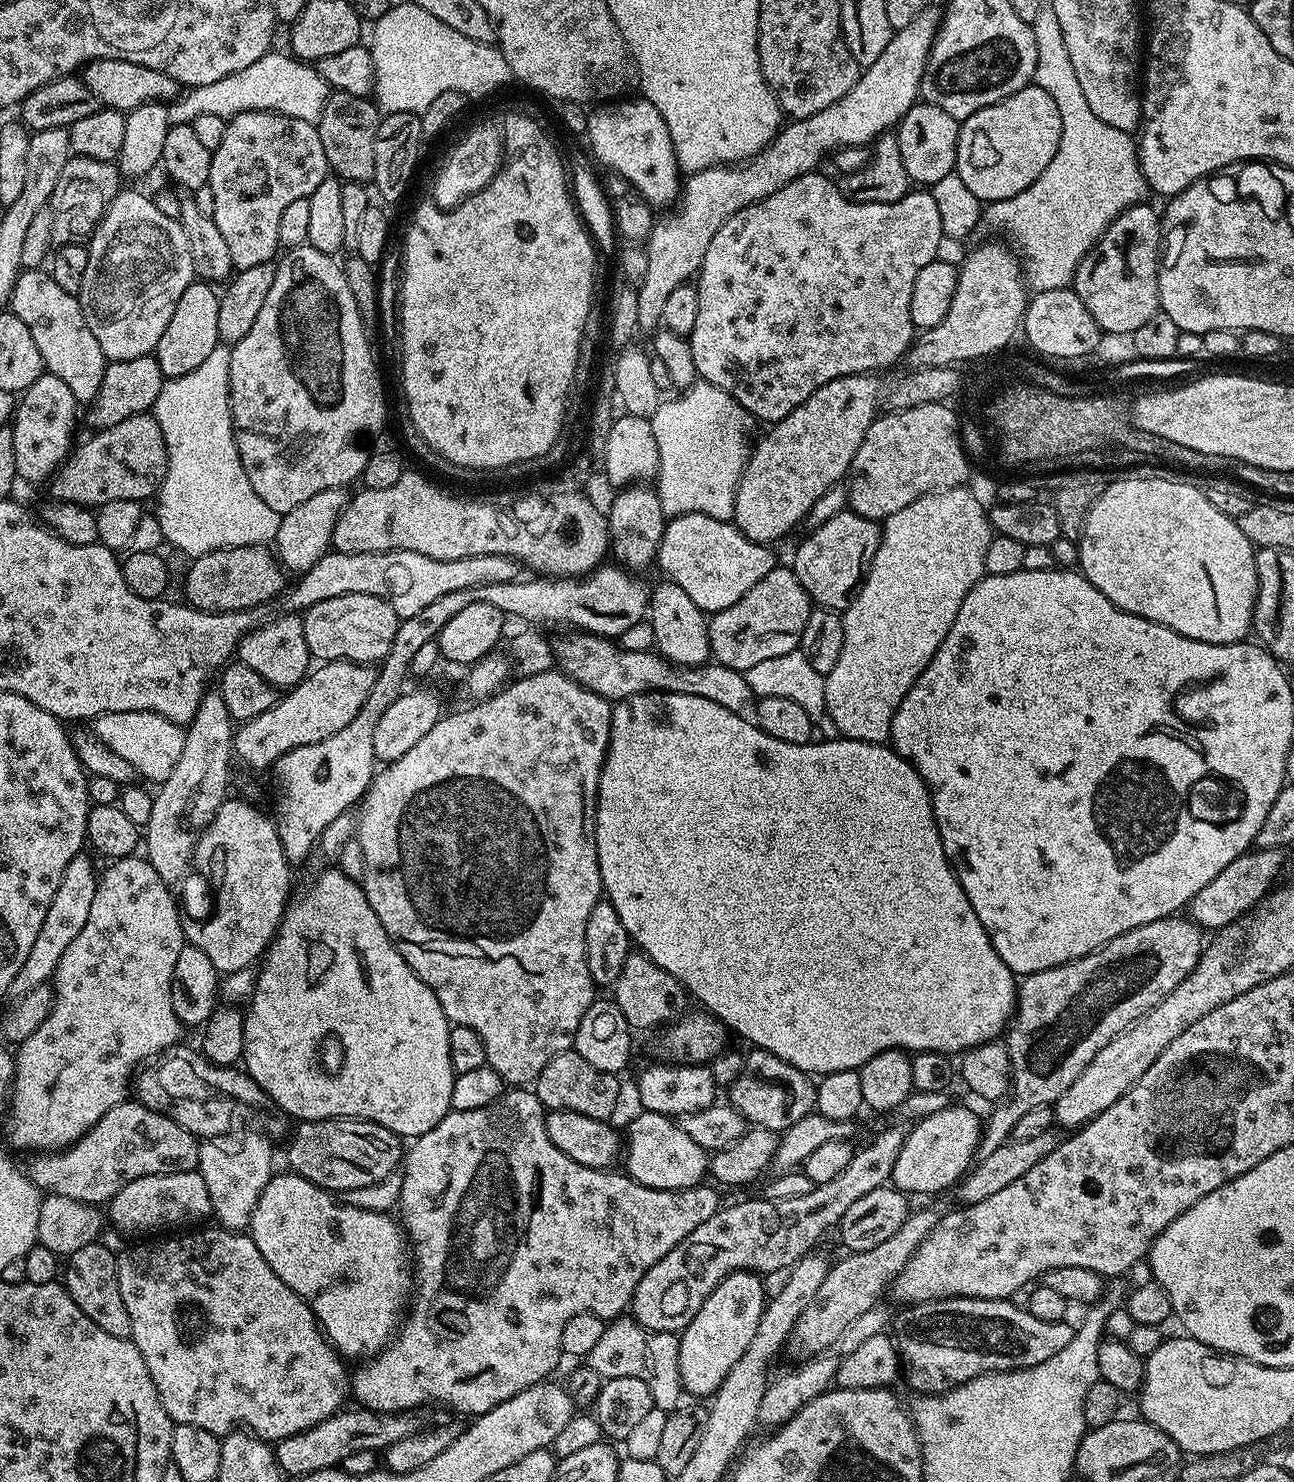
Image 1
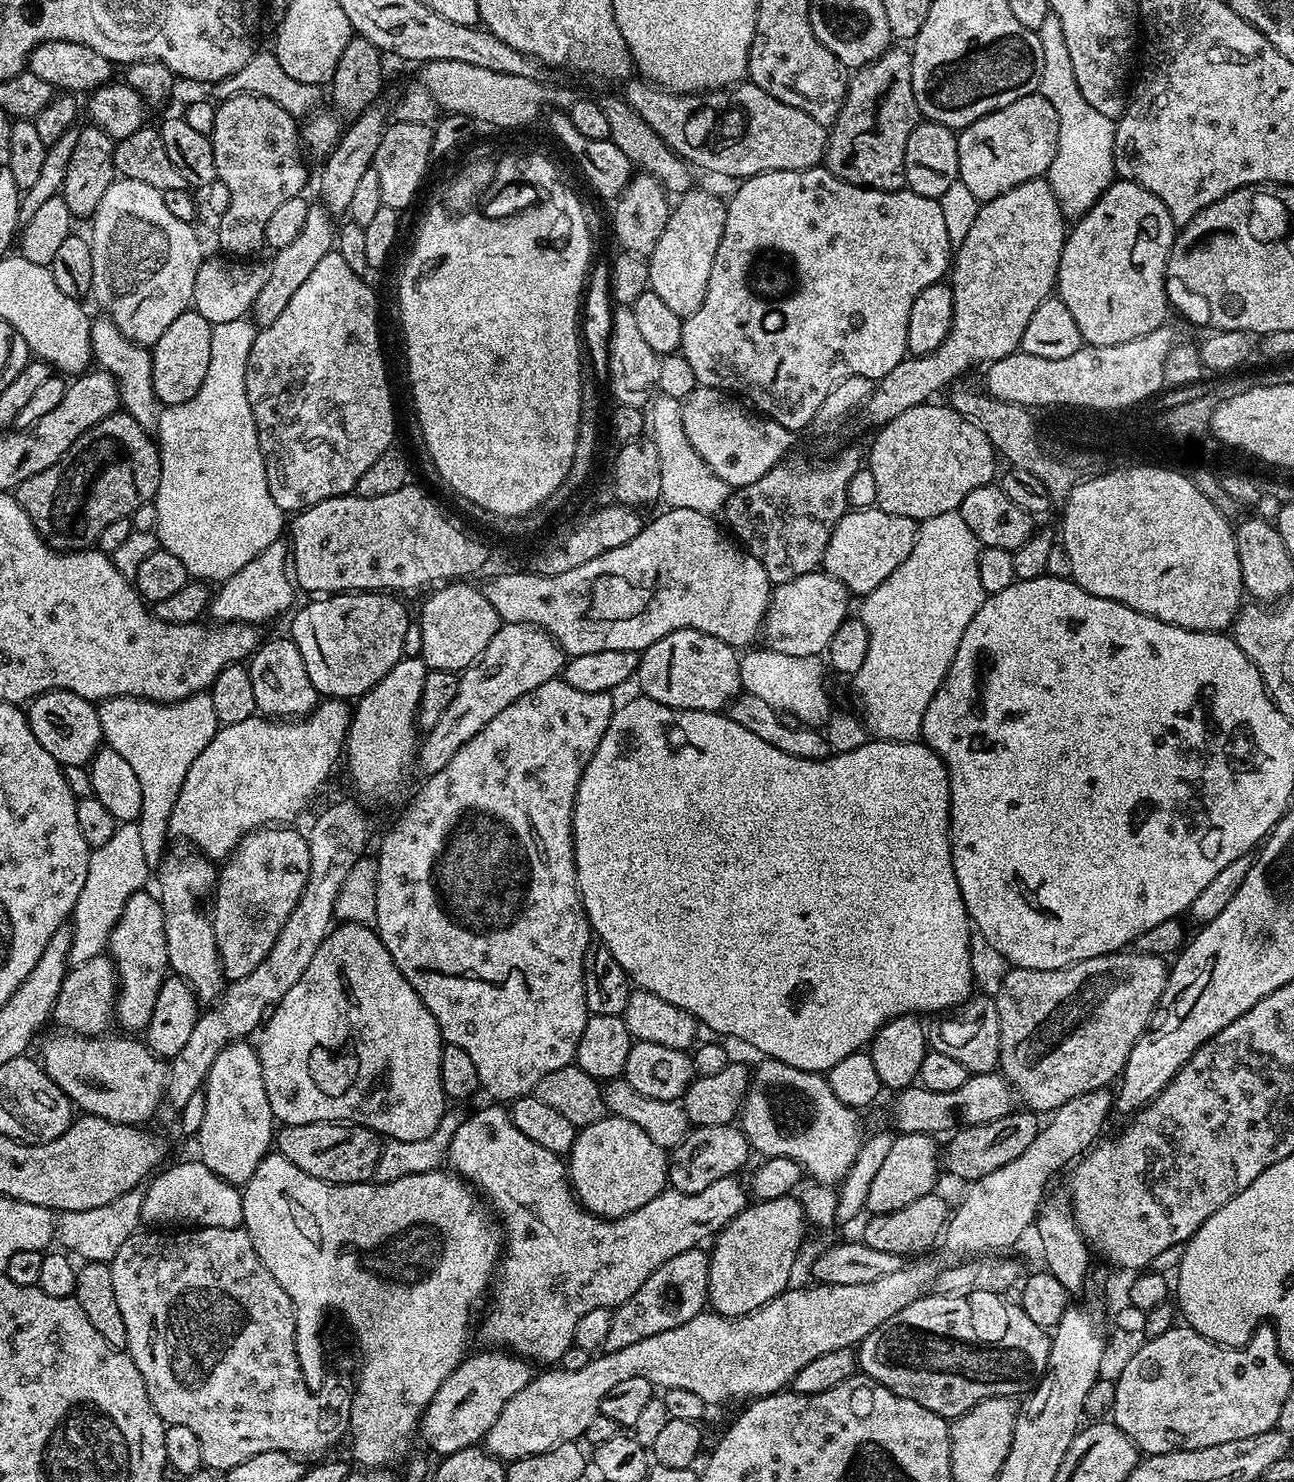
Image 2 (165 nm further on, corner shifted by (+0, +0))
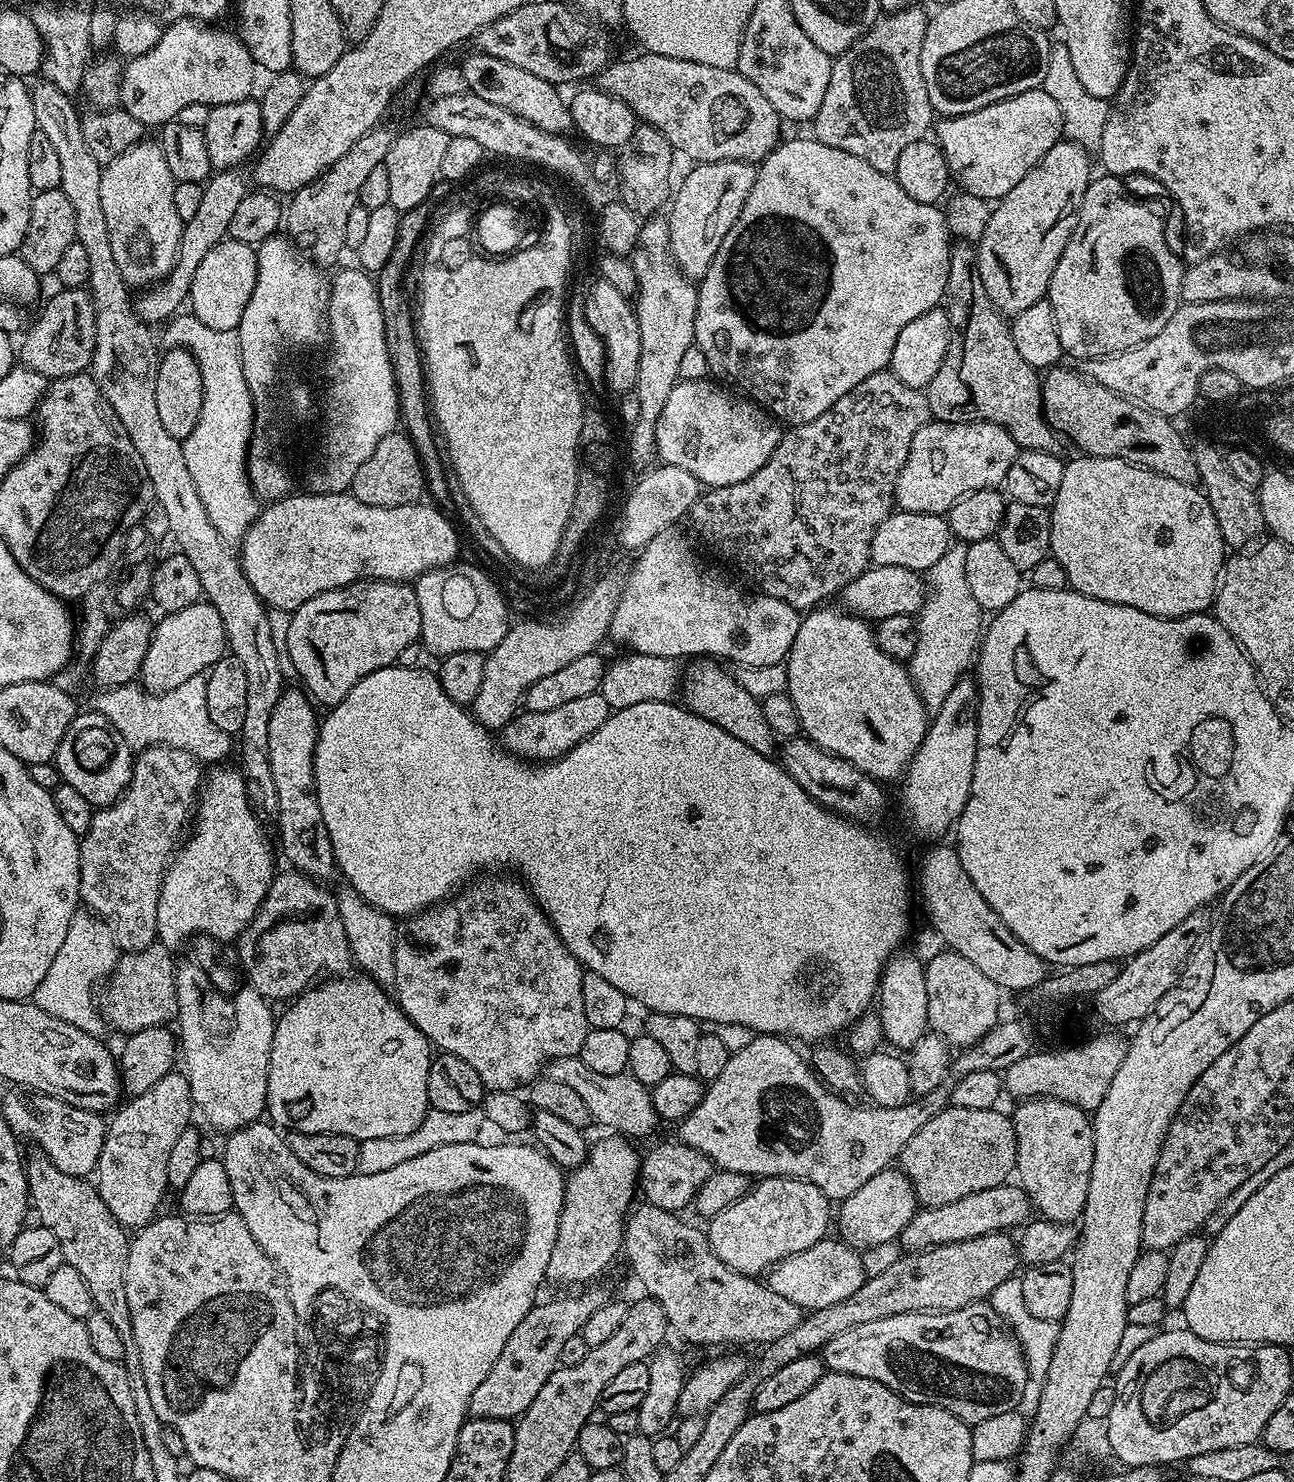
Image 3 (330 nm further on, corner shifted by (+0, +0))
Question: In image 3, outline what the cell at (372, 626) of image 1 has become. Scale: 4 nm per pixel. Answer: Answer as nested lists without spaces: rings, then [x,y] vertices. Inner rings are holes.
[[[360,580],[310,598],[289,620],[287,663],[290,668],[292,663],[300,675],[299,683],[317,705],[331,706],[342,702],[362,678],[393,667],[399,661],[396,659],[420,640],[422,610],[418,610],[411,583]]]

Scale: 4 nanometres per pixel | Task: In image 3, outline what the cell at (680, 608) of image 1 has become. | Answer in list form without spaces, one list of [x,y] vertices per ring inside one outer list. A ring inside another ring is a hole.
[[[696,658],[691,661],[692,664],[688,669],[683,669],[682,679],[678,684],[678,692],[682,699],[683,707],[689,712],[693,712],[696,716],[706,718],[710,722],[714,722],[714,726],[722,726],[722,730],[726,730],[726,734],[734,734],[734,738],[738,738],[738,742],[746,742],[746,746],[750,746],[750,750],[758,750],[758,754],[763,756],[772,756],[777,751],[778,740],[776,744],[776,736],[772,733],[772,728],[768,725],[768,716],[764,713],[764,708],[757,697],[751,696],[744,687],[736,680],[735,675],[723,663],[717,662],[712,658]]]

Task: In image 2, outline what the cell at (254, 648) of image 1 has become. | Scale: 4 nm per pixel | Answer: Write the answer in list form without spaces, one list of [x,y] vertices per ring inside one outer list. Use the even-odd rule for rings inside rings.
[[[291,638],[267,640],[257,647],[246,664],[250,686],[254,686],[257,713],[269,718],[307,716],[318,703],[318,693],[310,682],[310,674],[306,674],[306,662],[302,662],[298,646]]]

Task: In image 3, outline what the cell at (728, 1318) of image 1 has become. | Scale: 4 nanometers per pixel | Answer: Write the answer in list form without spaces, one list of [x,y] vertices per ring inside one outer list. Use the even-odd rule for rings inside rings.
[[[765,1176],[757,1179],[748,1189],[748,1193],[734,1206],[726,1206],[714,1217],[711,1217],[706,1224],[706,1235],[714,1254],[743,1276],[759,1277],[767,1273],[775,1264],[782,1262],[787,1256],[798,1254],[802,1250],[810,1250],[820,1240],[825,1239],[830,1232],[830,1221],[833,1219],[833,1209],[830,1207],[830,1201],[818,1186],[814,1186],[805,1180],[793,1180],[790,1176]]]

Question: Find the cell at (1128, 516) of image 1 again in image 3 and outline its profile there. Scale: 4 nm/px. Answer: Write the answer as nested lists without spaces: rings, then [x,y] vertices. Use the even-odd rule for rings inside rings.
[[[1077,455],[1077,460],[1068,460],[1064,465],[1062,486],[1058,490],[1058,498],[1054,498],[1051,506],[1052,525],[1050,526],[1050,555],[1062,562],[1062,570],[1066,570],[1068,587],[1073,592],[1080,592],[1090,598],[1098,598],[1102,602],[1114,602],[1122,606],[1134,606],[1134,610],[1142,610],[1151,616],[1160,616],[1164,620],[1177,620],[1183,616],[1198,616],[1207,613],[1213,607],[1216,590],[1220,587],[1220,577],[1226,563],[1226,545],[1218,530],[1218,522],[1214,518],[1214,510],[1210,510],[1210,502],[1204,497],[1199,487],[1174,482],[1174,478],[1166,478],[1148,468],[1140,468],[1118,458],[1109,456]]]

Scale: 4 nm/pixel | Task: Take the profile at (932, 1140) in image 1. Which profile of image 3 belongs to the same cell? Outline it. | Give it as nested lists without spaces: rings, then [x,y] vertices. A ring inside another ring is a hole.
[[[889,1166],[874,1174],[870,1182],[865,1182],[858,1190],[854,1190],[850,1198],[839,1201],[838,1211],[834,1216],[834,1228],[835,1231],[836,1228],[840,1231],[837,1232],[839,1239],[854,1249],[880,1248],[891,1240],[892,1243],[899,1241],[906,1222],[910,1222],[917,1211],[916,1191],[911,1182],[899,1167]]]

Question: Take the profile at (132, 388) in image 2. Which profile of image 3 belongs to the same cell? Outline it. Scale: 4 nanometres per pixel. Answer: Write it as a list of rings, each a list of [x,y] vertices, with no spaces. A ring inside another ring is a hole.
[[[33,83],[30,88],[36,131],[46,134],[47,140],[58,153],[62,166],[59,189],[66,194],[66,198],[70,198],[70,206],[74,206],[76,243],[85,248],[86,262],[90,262],[90,278],[86,287],[92,294],[92,305],[96,311],[96,345],[90,375],[98,382],[106,402],[114,406],[118,422],[126,426],[126,434],[130,434],[130,442],[134,442],[134,450],[138,450],[138,458],[142,458],[142,466],[146,466],[155,503],[158,508],[160,504],[164,520],[176,539],[175,547],[183,556],[190,558],[190,563],[198,573],[198,582],[202,582],[203,599],[212,604],[214,610],[218,610],[218,618],[222,618],[227,651],[246,674],[246,718],[242,718],[238,733],[238,768],[243,775],[249,800],[261,813],[272,814],[276,811],[278,794],[274,794],[274,778],[270,774],[270,714],[274,714],[274,706],[286,683],[282,652],[276,649],[276,636],[268,621],[270,612],[264,601],[258,598],[254,586],[250,586],[237,553],[207,517],[206,507],[198,496],[198,489],[186,466],[182,441],[162,427],[154,391],[161,353],[156,352],[158,344],[156,340],[152,341],[153,329],[137,314],[133,297],[128,297],[130,285],[122,278],[114,262],[110,234],[106,230],[106,213],[102,210],[104,169],[98,158],[90,154],[90,146],[86,146],[81,113],[76,113],[73,99],[58,90],[58,86],[39,83]]]

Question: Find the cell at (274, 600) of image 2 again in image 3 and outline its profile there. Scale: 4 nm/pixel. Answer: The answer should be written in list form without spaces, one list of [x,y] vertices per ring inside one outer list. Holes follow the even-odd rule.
[[[201,602],[159,618],[160,621],[155,621],[150,646],[140,667],[138,680],[144,691],[157,693],[174,690],[174,686],[182,686],[182,682],[190,678],[205,675],[219,660],[225,659],[226,641],[222,618],[218,618],[218,610],[214,610],[212,604]]]

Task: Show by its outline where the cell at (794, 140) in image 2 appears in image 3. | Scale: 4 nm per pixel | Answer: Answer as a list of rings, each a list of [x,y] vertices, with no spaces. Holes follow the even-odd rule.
[[[644,52],[629,60],[613,59],[594,78],[595,87],[626,102],[637,121],[654,126],[670,142],[677,153],[689,156],[696,164],[723,160],[759,162],[767,158],[781,143],[782,117],[770,106],[770,98],[743,74],[732,68],[706,66],[702,62],[686,62],[682,58],[666,58],[662,54]]]

